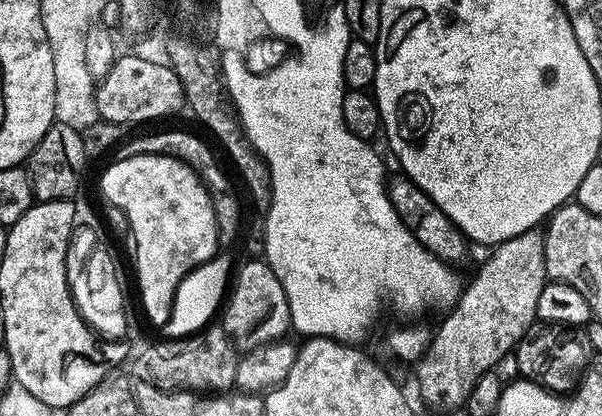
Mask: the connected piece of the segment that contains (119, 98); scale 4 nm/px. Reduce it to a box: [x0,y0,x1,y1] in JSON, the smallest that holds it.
[94,54,183,124]

